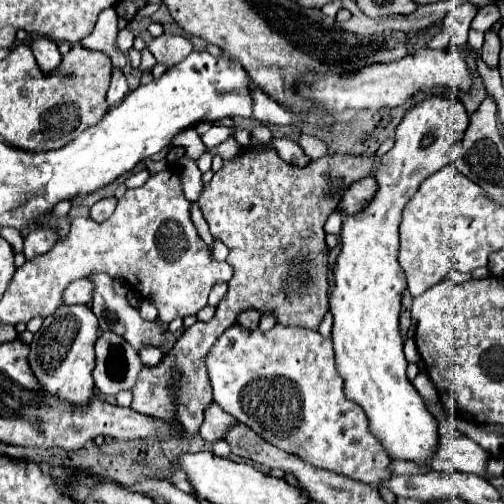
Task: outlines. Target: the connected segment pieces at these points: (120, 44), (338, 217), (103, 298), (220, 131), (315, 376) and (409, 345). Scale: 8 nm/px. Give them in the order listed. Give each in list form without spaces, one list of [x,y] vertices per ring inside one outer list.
[[[126,27],[126,29],[122,29],[122,31],[118,33],[118,37],[116,37],[116,49],[118,49],[120,53],[128,53],[128,49],[132,47],[132,41],[134,41],[134,35],[132,35],[132,31]]]
[[[336,209],[336,211],[328,217],[328,221],[326,221],[326,225],[324,225],[324,231],[338,235],[340,229],[342,229],[342,211]]]
[[[92,275],[90,279],[96,283],[92,311],[100,319],[100,331],[116,331],[128,339],[134,349],[142,349],[144,345],[162,345],[162,329],[152,321],[144,321],[138,315],[138,309],[130,307],[124,297],[114,295],[112,277]]]
[[[212,125],[210,131],[206,131],[206,135],[202,135],[202,141],[206,143],[208,149],[224,143],[228,137],[232,137],[232,129],[230,127],[218,127],[218,125]]]
[[[232,325],[228,327],[228,331],[224,331],[220,335],[220,339],[214,343],[212,351],[208,353],[208,359],[206,359],[206,367],[208,367],[208,375],[210,375],[210,383],[212,383],[212,391],[214,391],[214,401],[230,415],[234,415],[238,419],[238,423],[244,423],[248,425],[252,431],[256,431],[262,439],[266,439],[268,443],[292,453],[292,455],[298,455],[300,459],[308,461],[310,465],[314,467],[322,467],[322,469],[328,469],[328,471],[334,471],[334,473],[342,473],[346,477],[352,477],[356,481],[364,481],[364,483],[378,483],[380,479],[386,479],[390,475],[388,471],[388,465],[390,465],[390,457],[386,455],[386,451],[382,449],[382,445],[378,443],[378,439],[370,433],[368,429],[368,419],[366,419],[366,413],[362,411],[360,405],[356,405],[354,401],[348,401],[342,393],[342,377],[338,375],[336,367],[334,367],[334,349],[332,349],[332,339],[324,339],[318,331],[308,331],[308,329],[302,329],[302,327],[284,327],[284,325],[274,325],[268,333],[260,333],[258,329],[254,331],[246,331],[244,327],[240,325]]]
[[[405,339],[404,340],[404,355],[407,362],[410,363],[417,363],[420,359],[419,352],[417,350],[416,344],[414,339]]]

